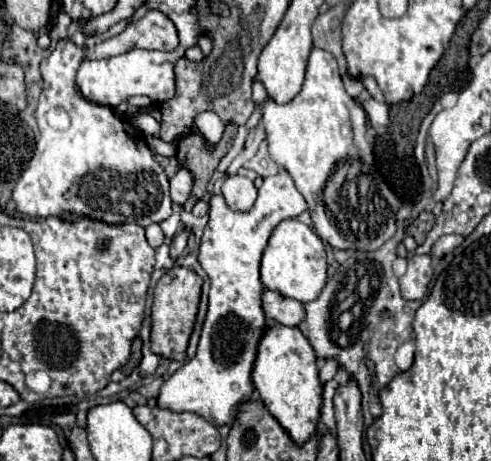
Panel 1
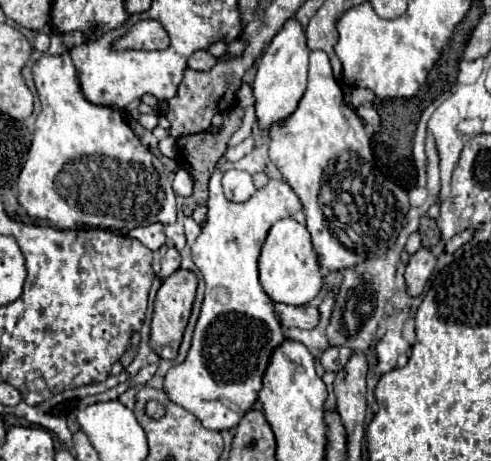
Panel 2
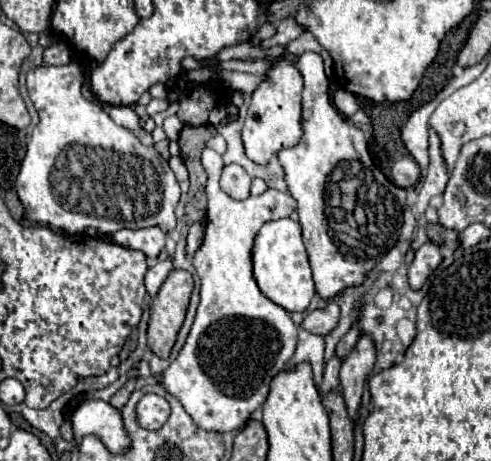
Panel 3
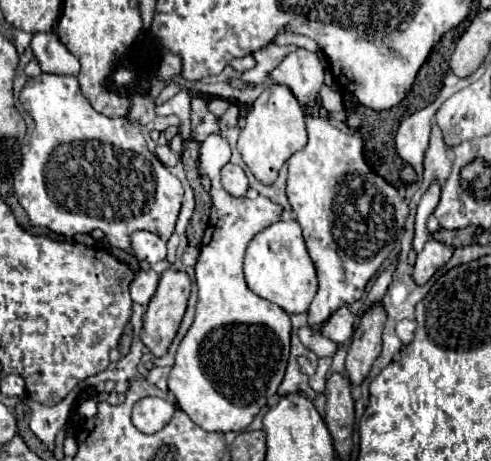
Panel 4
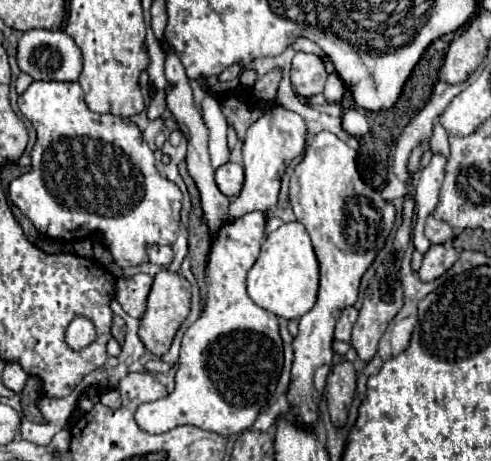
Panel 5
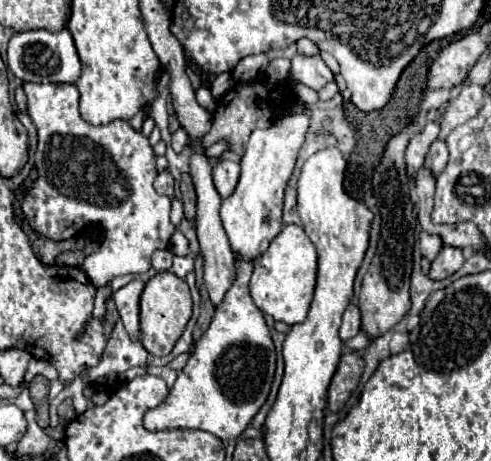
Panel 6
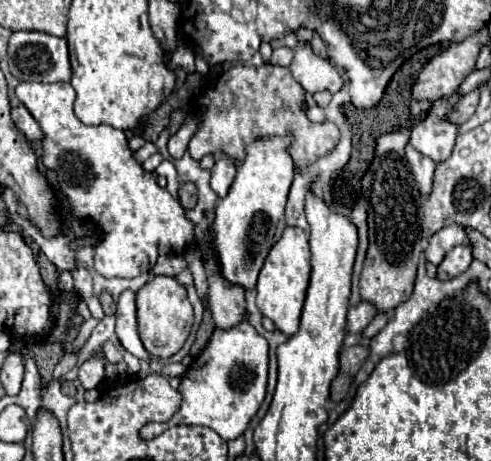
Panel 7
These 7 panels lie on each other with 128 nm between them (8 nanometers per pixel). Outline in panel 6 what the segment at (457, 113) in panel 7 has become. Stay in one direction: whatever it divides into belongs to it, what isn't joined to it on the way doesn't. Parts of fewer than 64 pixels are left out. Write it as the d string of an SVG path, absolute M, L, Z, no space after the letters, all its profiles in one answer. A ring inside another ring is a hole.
M428 122L424 132L418 134L416 138L410 140L408 148L406 148L406 172L408 172L408 178L410 182L416 182L416 176L418 176L418 170L424 166L424 158L428 154L428 148L430 144L436 140L436 134L438 134L438 124L436 122Z

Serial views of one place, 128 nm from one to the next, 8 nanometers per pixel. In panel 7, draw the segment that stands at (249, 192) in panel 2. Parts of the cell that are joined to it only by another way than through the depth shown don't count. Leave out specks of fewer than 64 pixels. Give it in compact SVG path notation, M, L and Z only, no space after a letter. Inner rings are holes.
M230 158L218 160L218 162L214 164L214 168L212 168L212 180L210 180L212 190L214 190L220 198L224 198L224 196L228 194L228 188L230 188L232 182L234 182L234 176L236 176L236 162L230 160Z

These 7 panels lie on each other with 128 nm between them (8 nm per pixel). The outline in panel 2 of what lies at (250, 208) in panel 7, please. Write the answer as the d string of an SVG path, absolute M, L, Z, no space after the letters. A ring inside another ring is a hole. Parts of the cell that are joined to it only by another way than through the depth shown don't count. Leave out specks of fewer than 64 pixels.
M290 18L280 32L272 38L272 42L266 46L258 66L256 66L256 78L252 84L254 96L256 96L256 118L264 128L270 128L272 122L280 122L286 116L290 116L298 100L302 98L306 90L306 74L308 74L308 46L306 46L306 34L302 24L296 18Z

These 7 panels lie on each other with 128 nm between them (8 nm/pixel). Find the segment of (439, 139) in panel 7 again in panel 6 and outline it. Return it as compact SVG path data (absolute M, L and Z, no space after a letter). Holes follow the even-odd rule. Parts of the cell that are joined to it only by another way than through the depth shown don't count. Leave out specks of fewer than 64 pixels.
M436 140L430 150L428 150L428 156L426 156L426 168L432 172L434 178L438 178L438 174L446 168L446 162L448 162L448 150L446 150L446 144Z

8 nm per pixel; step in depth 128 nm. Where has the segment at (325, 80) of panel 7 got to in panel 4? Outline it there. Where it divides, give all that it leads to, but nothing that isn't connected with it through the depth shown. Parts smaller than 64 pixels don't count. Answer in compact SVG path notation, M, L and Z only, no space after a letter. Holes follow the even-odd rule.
M304 48L288 54L272 72L268 72L270 80L279 84L288 84L298 98L298 102L316 108L318 92L324 84L324 68L314 52Z

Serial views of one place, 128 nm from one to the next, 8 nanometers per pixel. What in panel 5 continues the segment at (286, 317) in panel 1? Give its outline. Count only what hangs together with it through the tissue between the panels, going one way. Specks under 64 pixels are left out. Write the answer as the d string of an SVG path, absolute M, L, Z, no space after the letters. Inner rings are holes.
M354 306L342 310L342 316L340 316L338 322L336 322L334 340L350 342L350 332L352 332L352 326L354 326L354 322L356 322L356 316L358 316L358 310L356 310Z

